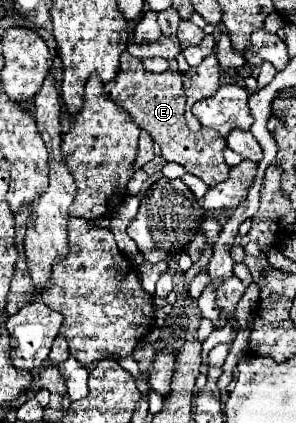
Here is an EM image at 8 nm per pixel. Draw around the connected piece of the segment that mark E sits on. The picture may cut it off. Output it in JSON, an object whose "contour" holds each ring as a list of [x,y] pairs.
{"contour":[[[128,52],[120,56],[120,70],[114,80],[104,84],[104,92],[116,106],[124,108],[142,130],[146,130],[154,142],[160,144],[162,156],[166,162],[176,162],[188,168],[192,174],[200,176],[208,186],[214,186],[226,180],[228,164],[224,162],[222,150],[226,148],[226,138],[218,136],[212,128],[202,128],[198,132],[190,132],[184,122],[184,90],[182,90],[182,74],[180,72],[162,72],[152,74],[142,68],[142,62]]]}

